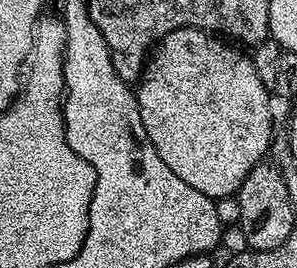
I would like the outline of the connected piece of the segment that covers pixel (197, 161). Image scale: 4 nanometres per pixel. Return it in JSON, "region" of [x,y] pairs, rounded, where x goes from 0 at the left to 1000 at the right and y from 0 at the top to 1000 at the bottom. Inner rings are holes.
{"region":[[[613,101],[522,164],[461,313],[475,466],[488,466],[529,586],[623,690],[727,750],[788,731],[845,634],[889,604],[886,575],[912,549],[916,358],[879,287],[865,287],[845,205],[815,205],[801,187],[815,190],[714,119]]]}

